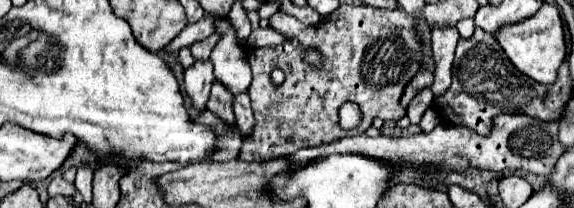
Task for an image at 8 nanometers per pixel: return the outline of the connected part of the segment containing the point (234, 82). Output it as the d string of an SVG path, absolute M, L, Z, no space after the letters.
M211 16L219 42L211 52L211 62L215 66L215 80L225 84L231 94L245 92L251 84L251 68L247 64L247 54L237 38L237 30L231 26L227 16Z

